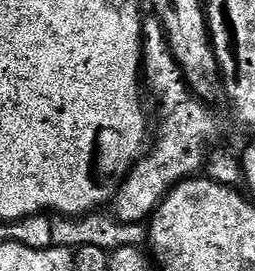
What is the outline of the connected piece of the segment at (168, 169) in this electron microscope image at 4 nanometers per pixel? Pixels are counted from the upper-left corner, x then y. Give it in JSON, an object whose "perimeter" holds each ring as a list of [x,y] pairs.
{"perimeter":[[[151,16],[144,23],[143,41],[143,62],[145,74],[151,77],[151,86],[155,89],[155,94],[159,97],[159,102],[163,105],[163,123],[159,126],[159,139],[154,139],[153,149],[146,160],[140,161],[139,165],[131,171],[131,177],[123,184],[122,190],[116,196],[113,203],[114,217],[121,222],[146,223],[155,210],[162,204],[167,193],[180,182],[186,182],[189,178],[194,178],[208,164],[208,155],[213,150],[211,141],[219,134],[219,126],[215,123],[215,118],[206,110],[204,103],[198,97],[193,96],[191,85],[187,83],[187,78],[183,74],[183,69],[179,67],[179,61],[175,59],[175,53],[167,42],[167,34],[158,18]]]}

